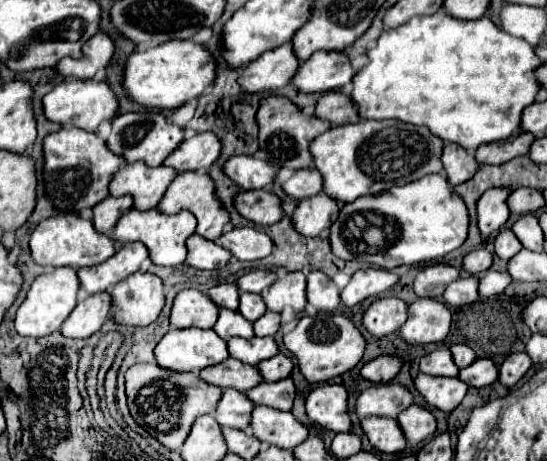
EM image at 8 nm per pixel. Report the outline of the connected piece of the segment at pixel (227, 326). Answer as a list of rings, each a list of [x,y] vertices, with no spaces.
[[[226,308],[220,310],[218,322],[214,324],[214,332],[222,340],[230,340],[232,336],[242,336],[242,338],[254,336],[252,322],[246,320],[242,314],[238,314],[238,310],[226,310]]]

